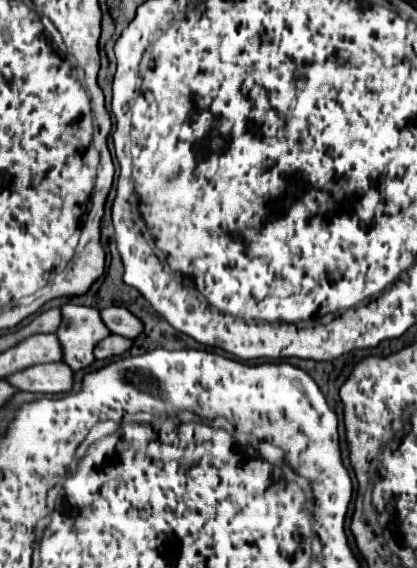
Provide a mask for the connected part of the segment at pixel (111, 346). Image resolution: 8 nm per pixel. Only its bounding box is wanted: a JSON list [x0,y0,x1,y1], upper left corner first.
[95,334,131,360]

